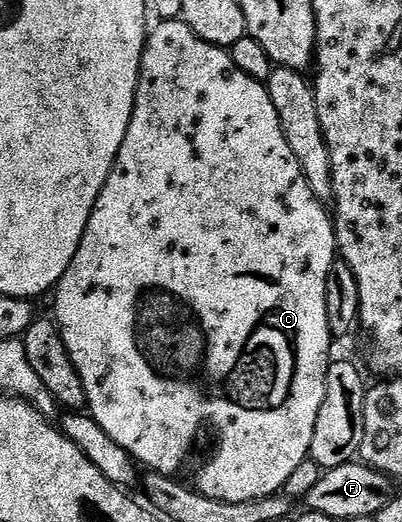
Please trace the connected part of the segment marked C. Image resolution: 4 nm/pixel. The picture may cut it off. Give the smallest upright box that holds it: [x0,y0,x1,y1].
[53,18,337,502]

